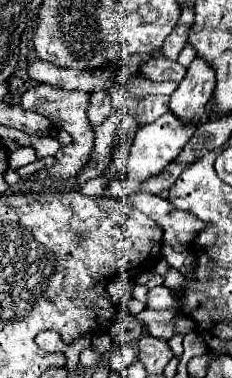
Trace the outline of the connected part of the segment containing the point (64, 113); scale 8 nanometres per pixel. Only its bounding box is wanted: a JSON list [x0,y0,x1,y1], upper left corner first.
[20,83,94,181]

